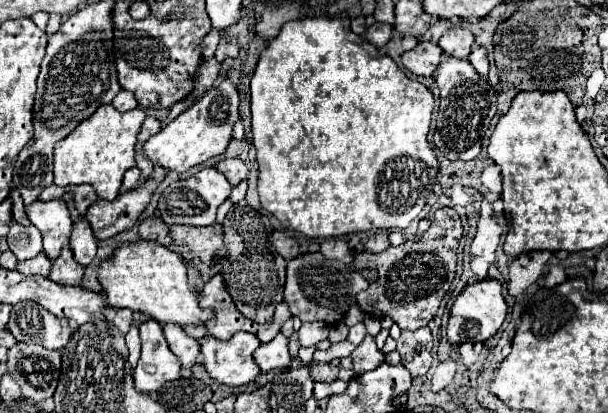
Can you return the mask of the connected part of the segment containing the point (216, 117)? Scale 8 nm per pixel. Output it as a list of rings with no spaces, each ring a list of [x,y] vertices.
[[[225,79],[217,87],[209,89],[191,109],[175,117],[157,135],[153,135],[143,145],[143,153],[153,165],[163,167],[165,171],[185,173],[191,167],[197,167],[207,159],[225,153],[237,119],[239,119],[239,93],[235,85],[229,79]]]

